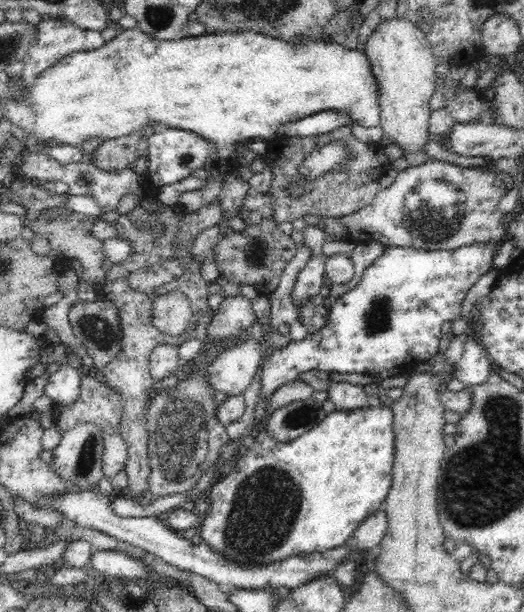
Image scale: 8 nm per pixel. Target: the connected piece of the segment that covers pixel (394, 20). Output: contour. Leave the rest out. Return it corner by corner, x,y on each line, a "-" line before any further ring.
394,16
376,25
372,36
364,44
364,52
378,81
383,133
392,137
404,153
418,151
430,142
430,101
438,63
426,34
416,22

